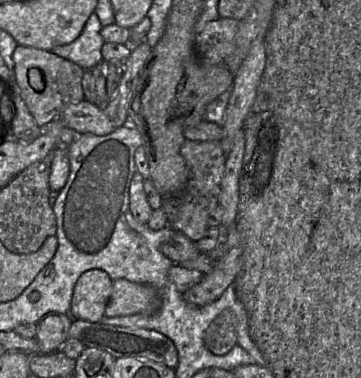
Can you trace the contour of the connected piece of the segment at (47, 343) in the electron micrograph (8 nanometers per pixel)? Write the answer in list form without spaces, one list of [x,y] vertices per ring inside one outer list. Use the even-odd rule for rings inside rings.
[[[50,313],[37,323],[36,340],[42,354],[60,351],[68,340],[73,318],[69,314]]]

